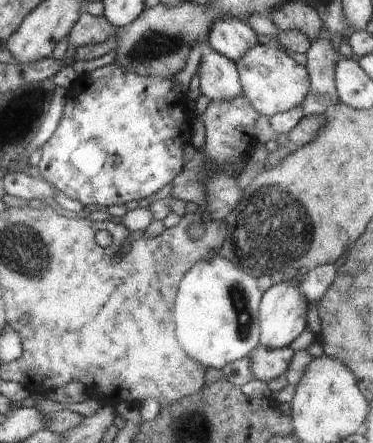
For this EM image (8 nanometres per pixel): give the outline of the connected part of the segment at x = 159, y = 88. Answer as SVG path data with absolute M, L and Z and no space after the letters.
M115 62L79 74L67 89L66 105L57 129L41 147L39 173L69 199L79 201L85 211L94 206L127 205L151 197L162 187L171 185L186 164L183 155L191 145L195 119L191 101L191 95L173 90L171 79L140 76Z

